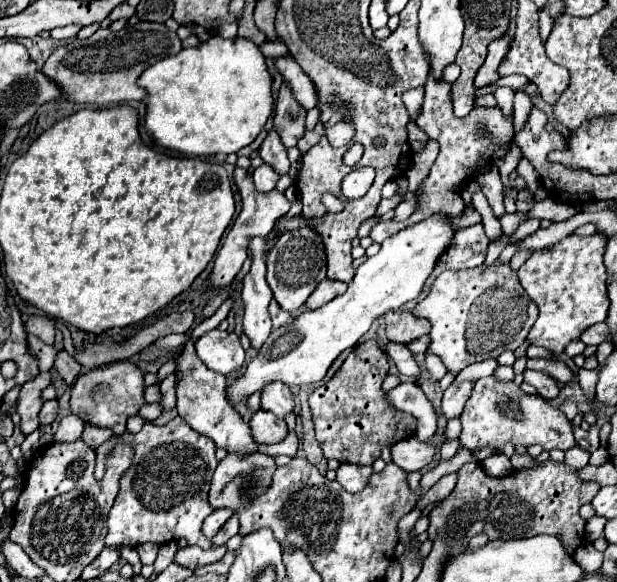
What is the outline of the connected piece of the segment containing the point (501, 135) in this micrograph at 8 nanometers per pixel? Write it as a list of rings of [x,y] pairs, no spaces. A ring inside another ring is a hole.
[[[429,74],[429,82],[425,84],[425,102],[423,102],[423,114],[415,120],[417,126],[429,136],[441,142],[441,152],[431,168],[431,174],[421,186],[421,194],[417,196],[417,212],[407,220],[396,222],[392,220],[378,222],[370,231],[369,236],[374,242],[382,243],[386,238],[396,234],[400,230],[421,222],[427,216],[445,212],[445,214],[461,214],[463,212],[463,200],[459,196],[459,186],[475,176],[475,166],[485,160],[491,160],[491,152],[507,142],[513,140],[513,122],[501,114],[501,108],[473,108],[469,116],[457,118],[453,114],[450,97],[451,84],[433,80]],[[483,122],[489,128],[489,138],[479,138],[477,136],[477,124]],[[493,138],[493,144],[491,144]],[[412,222],[415,222],[412,224]]]

